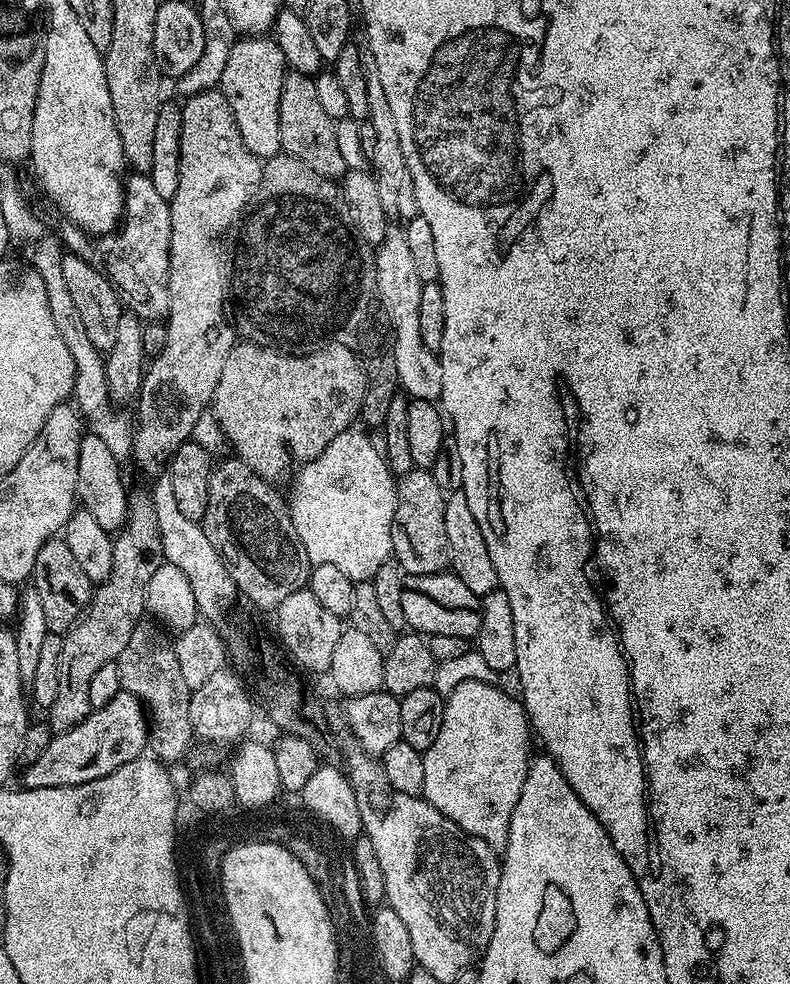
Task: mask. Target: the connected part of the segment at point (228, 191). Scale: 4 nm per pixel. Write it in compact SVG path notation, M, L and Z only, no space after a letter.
M218 90L199 92L187 97L182 104L182 146L180 147L180 177L178 178L178 190L170 202L172 209L172 221L170 222L170 274L168 275L168 314L166 323L168 333L166 334L166 346L162 354L151 357L150 363L144 370L144 381L140 387L138 405L140 413L134 416L134 435L132 437L131 459L144 472L165 471L166 465L173 452L178 446L189 443L192 439L192 431L198 418L202 413L209 411L212 395L216 393L218 382L222 378L222 370L226 366L226 358L230 358L230 350L238 343L238 333L230 323L230 316L224 313L224 303L230 300L230 256L224 253L224 235L245 215L250 201L253 199L254 190L260 186L260 169L262 167L261 157L250 154L246 150L246 142L242 142L242 134L238 134L238 122L234 122L234 114L230 110L230 102Z

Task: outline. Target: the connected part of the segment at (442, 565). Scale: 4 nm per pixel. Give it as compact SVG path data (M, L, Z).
M415 466L396 482L396 526L392 529L395 563L408 576L445 571L449 567L446 542L446 492L434 482L434 474Z

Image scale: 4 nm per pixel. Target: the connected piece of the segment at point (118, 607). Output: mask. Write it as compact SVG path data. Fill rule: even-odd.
M133 491L128 497L128 521L119 532L115 533L112 542L114 562L112 569L103 584L99 585L92 593L92 600L84 609L79 620L63 633L62 654L58 657L58 695L54 702L46 709L46 723L53 733L65 732L78 722L85 720L92 712L90 706L90 678L101 666L117 663L126 650L126 642L130 642L130 634L134 634L134 626L139 624L145 615L145 600L150 578L158 570L160 564L165 563L164 551L162 550L162 538L158 530L158 514L154 514L151 495L147 491Z

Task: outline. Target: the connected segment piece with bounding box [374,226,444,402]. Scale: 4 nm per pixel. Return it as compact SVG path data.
M389 226L380 243L375 245L374 251L378 296L380 305L388 314L394 366L398 366L400 387L412 400L439 401L444 395L444 371L439 355L431 352L426 342L422 342L422 329L418 326L418 302L422 295L422 284L418 278L418 269L414 267L403 227Z

